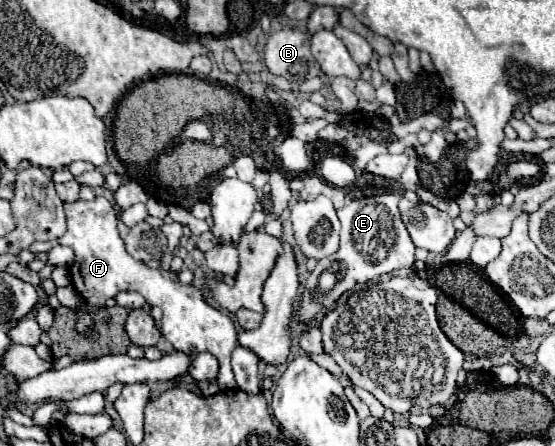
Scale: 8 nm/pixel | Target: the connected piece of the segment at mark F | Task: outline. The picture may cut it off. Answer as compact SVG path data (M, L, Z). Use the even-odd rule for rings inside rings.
M96 196L94 202L84 202L76 200L70 204L64 204L66 212L66 222L68 222L68 232L52 242L34 242L28 250L38 254L38 252L48 252L56 244L66 244L74 250L75 263L69 268L72 283L80 296L84 298L86 304L102 308L104 302L112 296L116 296L122 290L134 290L140 292L150 306L160 306L164 316L160 322L160 332L162 336L172 342L176 350L182 352L210 352L218 358L220 362L220 372L216 384L220 388L236 388L232 366L230 366L230 354L234 346L238 344L236 338L236 328L234 322L220 310L212 308L202 290L192 286L192 284L180 284L178 274L172 274L170 270L152 270L144 262L134 260L126 248L124 240L120 238L116 230L116 210L112 202L104 196Z

